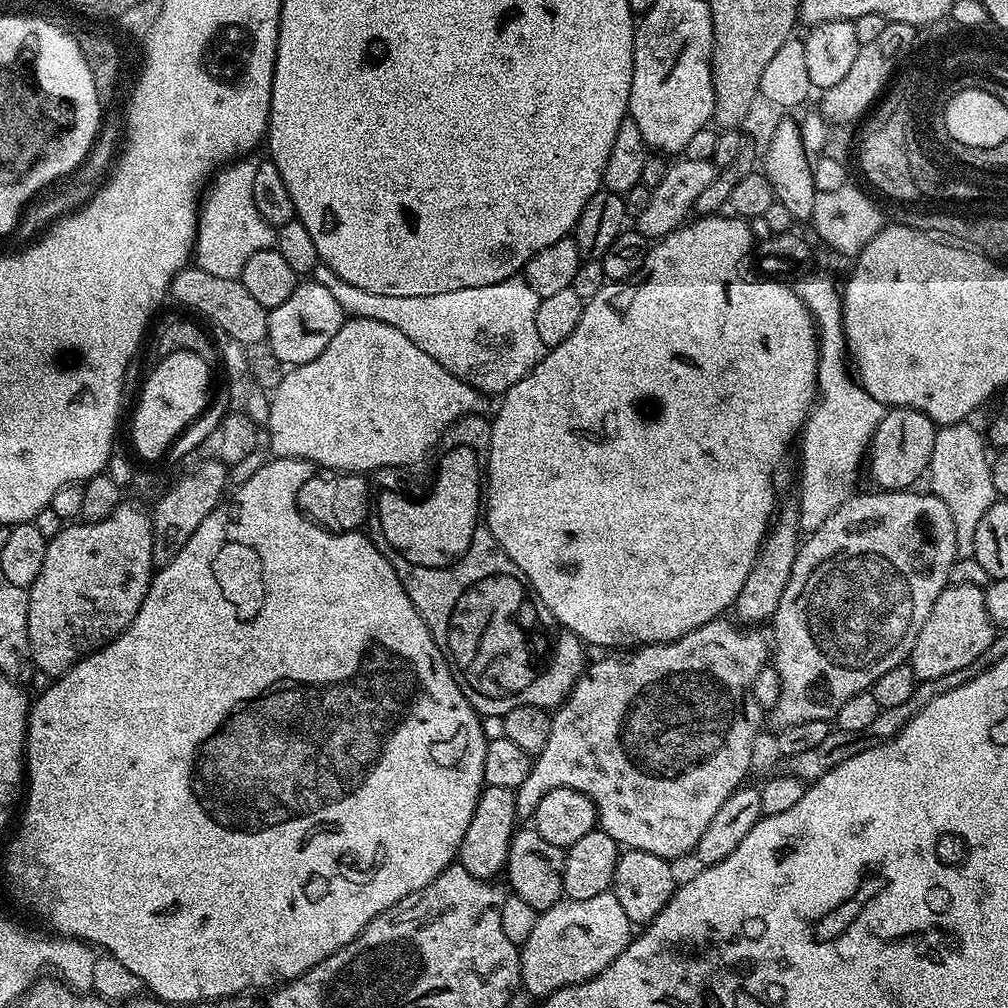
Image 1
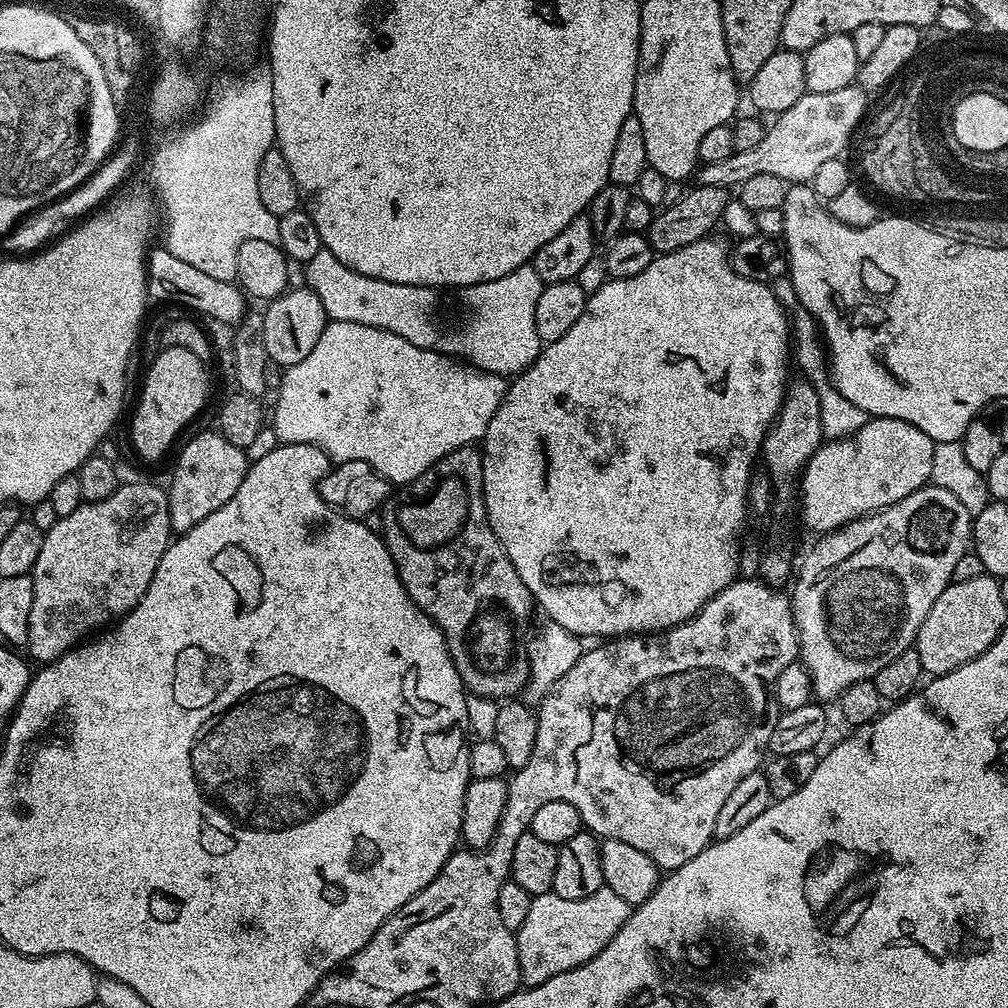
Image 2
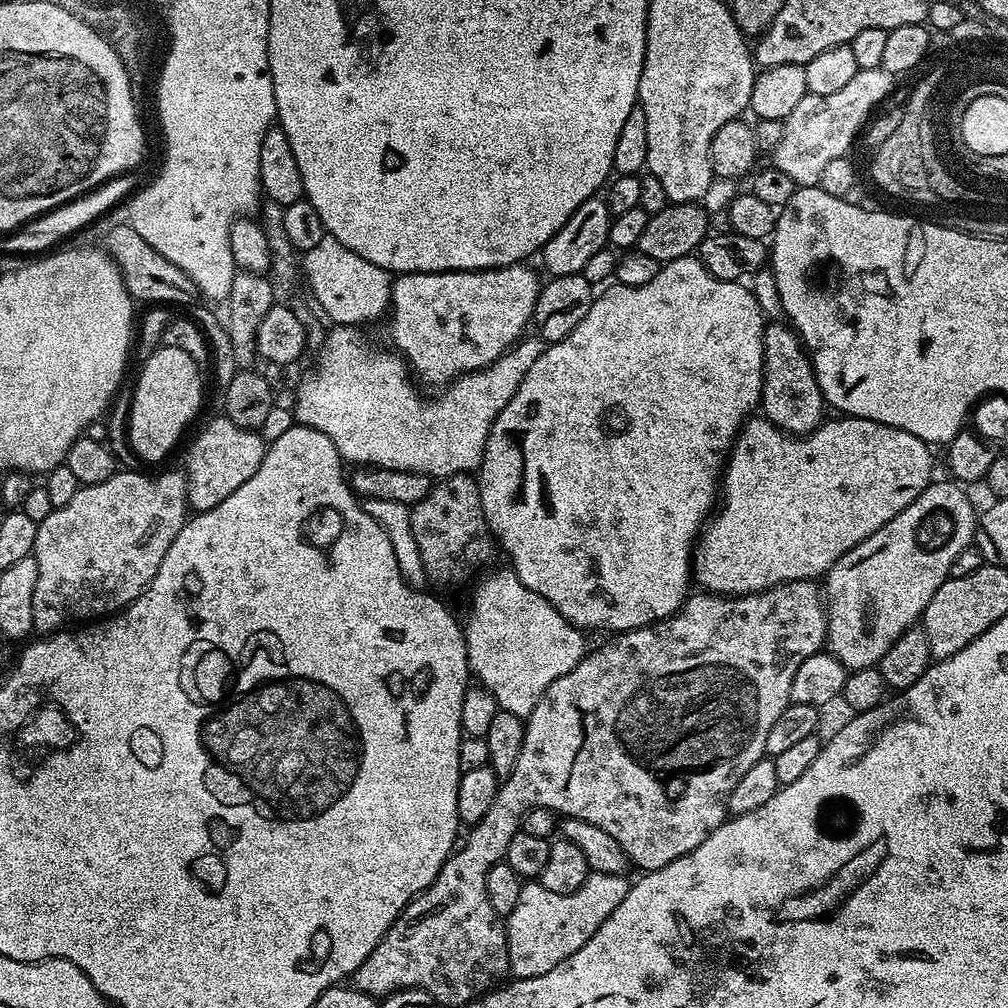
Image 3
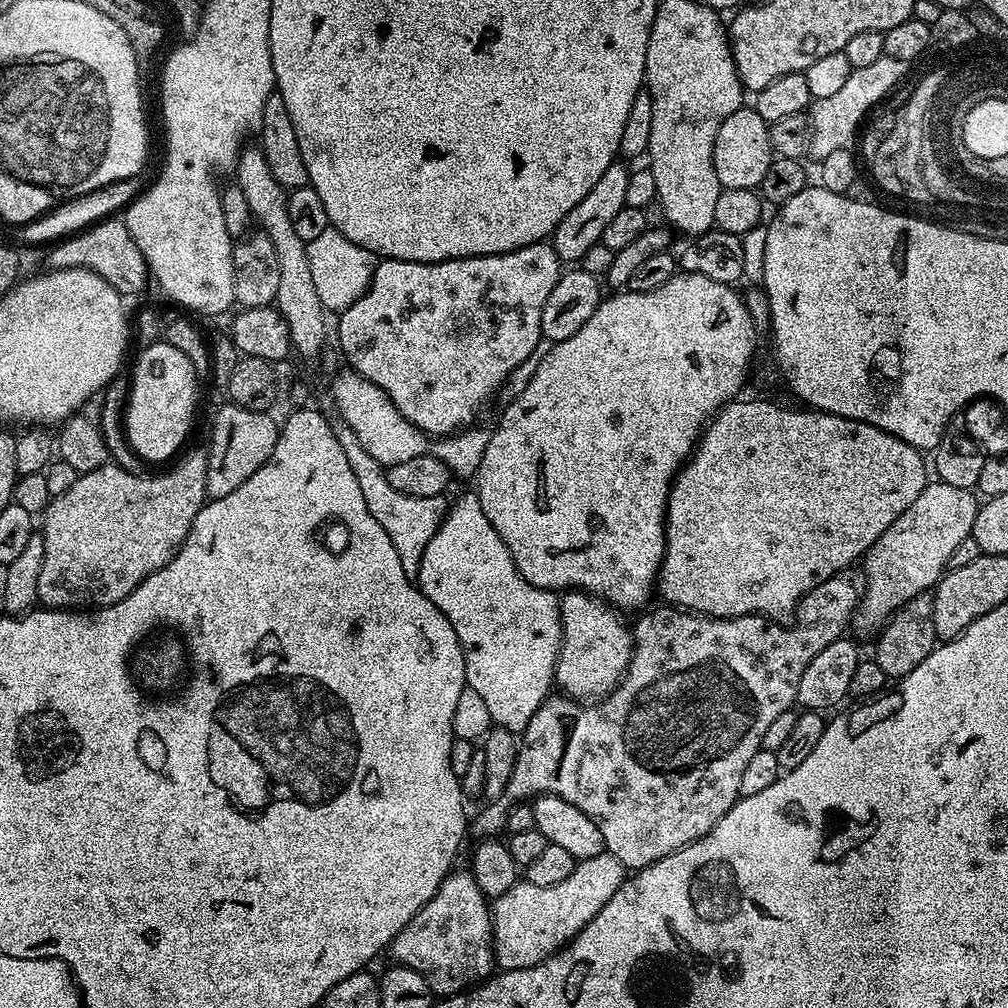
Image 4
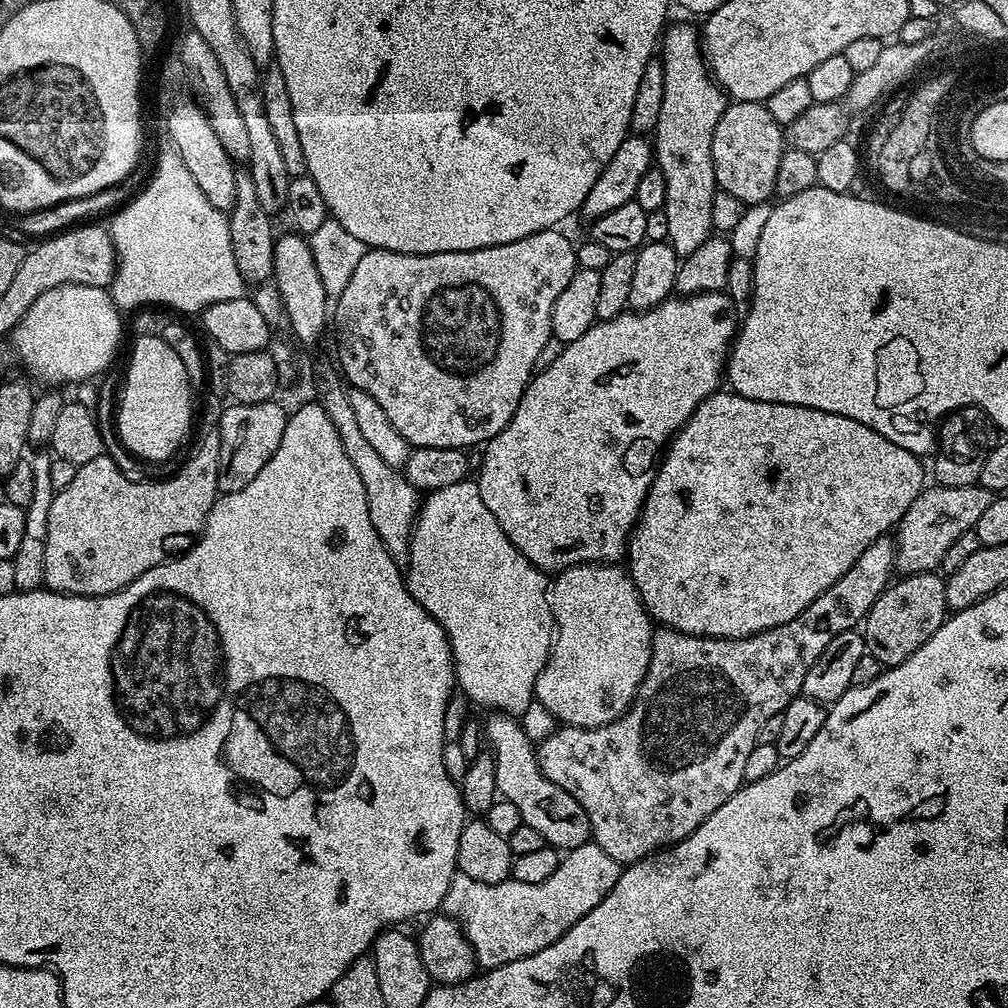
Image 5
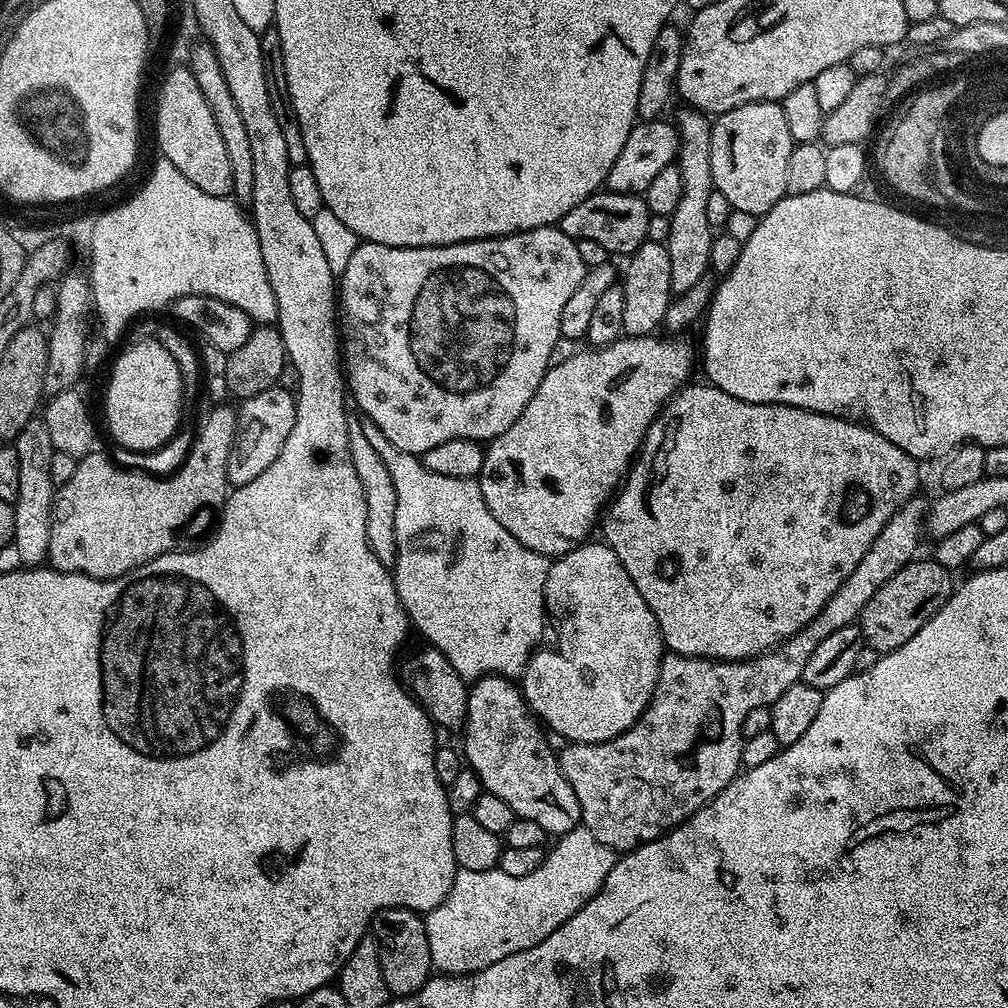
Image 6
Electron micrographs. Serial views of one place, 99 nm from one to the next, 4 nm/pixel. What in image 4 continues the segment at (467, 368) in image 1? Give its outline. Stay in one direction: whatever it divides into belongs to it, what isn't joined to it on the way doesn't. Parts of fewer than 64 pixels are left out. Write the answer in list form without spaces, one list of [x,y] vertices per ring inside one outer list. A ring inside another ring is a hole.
[[[329,226],[318,238],[307,241],[310,274],[322,306],[333,314],[339,314],[351,306],[370,286],[378,258],[370,250],[350,242],[335,226]]]

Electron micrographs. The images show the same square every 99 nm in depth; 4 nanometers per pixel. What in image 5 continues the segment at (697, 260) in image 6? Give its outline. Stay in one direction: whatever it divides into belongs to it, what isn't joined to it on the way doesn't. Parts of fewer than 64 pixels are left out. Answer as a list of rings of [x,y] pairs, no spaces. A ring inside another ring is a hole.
[[[676,24],[667,29],[662,36],[664,56],[664,77],[666,87],[662,98],[662,114],[658,114],[658,126],[654,133],[654,164],[662,170],[662,178],[666,178],[666,202],[662,209],[664,228],[668,231],[667,243],[671,244],[676,255],[683,258],[694,254],[708,236],[713,235],[711,224],[712,196],[718,191],[714,162],[712,161],[712,139],[714,126],[718,126],[718,118],[722,118],[726,107],[726,93],[708,70],[702,55],[702,36],[688,24]]]

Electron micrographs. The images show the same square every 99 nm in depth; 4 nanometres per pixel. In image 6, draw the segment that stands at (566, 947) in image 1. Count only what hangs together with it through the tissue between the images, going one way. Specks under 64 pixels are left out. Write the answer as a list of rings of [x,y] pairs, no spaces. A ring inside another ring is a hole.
[[[586,827],[570,830],[559,837],[556,844],[547,849],[542,866],[526,874],[526,878],[510,878],[510,874],[502,874],[500,867],[490,870],[457,871],[454,882],[450,886],[450,894],[438,907],[423,917],[426,938],[430,942],[430,958],[433,969],[440,974],[471,974],[486,970],[486,966],[494,966],[494,962],[502,962],[502,958],[510,958],[510,954],[518,954],[522,950],[530,950],[530,946],[538,946],[562,922],[569,920],[606,882],[606,874],[610,874],[616,865],[617,853],[608,848]]]

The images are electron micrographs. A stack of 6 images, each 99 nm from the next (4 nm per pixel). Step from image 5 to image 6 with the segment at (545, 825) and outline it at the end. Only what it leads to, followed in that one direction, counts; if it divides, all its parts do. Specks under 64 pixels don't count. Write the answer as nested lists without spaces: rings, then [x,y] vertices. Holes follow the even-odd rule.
[[[490,675],[469,687],[462,756],[478,774],[483,791],[498,794],[519,819],[538,822],[549,837],[559,838],[581,827],[578,798],[562,774],[557,753],[548,745],[545,729],[532,715],[523,691],[512,684],[507,676]]]

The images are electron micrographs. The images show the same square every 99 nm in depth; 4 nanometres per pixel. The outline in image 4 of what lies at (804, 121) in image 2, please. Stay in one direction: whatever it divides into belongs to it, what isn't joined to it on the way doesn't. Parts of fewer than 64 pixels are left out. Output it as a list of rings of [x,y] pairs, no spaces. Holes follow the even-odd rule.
[[[883,56],[878,58],[878,62],[871,66],[853,68],[850,78],[846,78],[845,84],[838,89],[838,94],[830,98],[822,98],[811,105],[807,113],[810,125],[810,139],[808,142],[808,152],[816,162],[824,160],[826,154],[833,150],[842,150],[849,147],[856,136],[856,131],[860,128],[860,123],[864,120],[864,115],[899,82],[905,75],[909,75],[910,68],[907,63],[893,56]]]

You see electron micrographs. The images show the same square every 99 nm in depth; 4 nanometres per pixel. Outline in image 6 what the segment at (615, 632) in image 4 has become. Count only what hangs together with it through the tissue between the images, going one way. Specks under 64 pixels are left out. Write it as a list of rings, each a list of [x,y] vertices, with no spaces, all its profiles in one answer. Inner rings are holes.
[[[592,543],[577,544],[566,555],[549,563],[544,606],[550,631],[522,673],[524,700],[532,715],[549,733],[557,732],[564,742],[574,744],[601,744],[630,730],[654,694],[660,663],[666,655],[658,618],[646,606],[646,598],[638,594],[638,586],[630,582],[626,566],[618,562],[618,554],[607,543]]]

